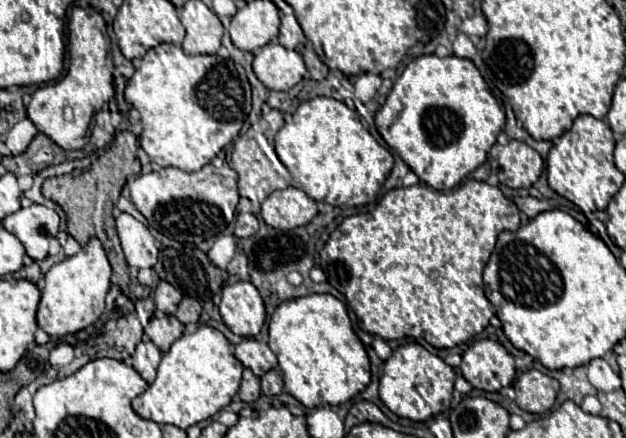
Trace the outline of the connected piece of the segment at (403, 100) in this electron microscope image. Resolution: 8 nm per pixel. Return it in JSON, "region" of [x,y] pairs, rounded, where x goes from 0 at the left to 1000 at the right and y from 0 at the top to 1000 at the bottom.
{"region":[[[676,126],[660,135],[631,185],[615,240],[599,263],[599,285],[621,340],[634,349],[673,413],[698,436],[717,436],[775,372],[781,340],[791,331],[794,308],[807,290],[807,249],[781,212],[778,189],[756,139],[733,135],[727,126],[708,135],[698,126]]]}

